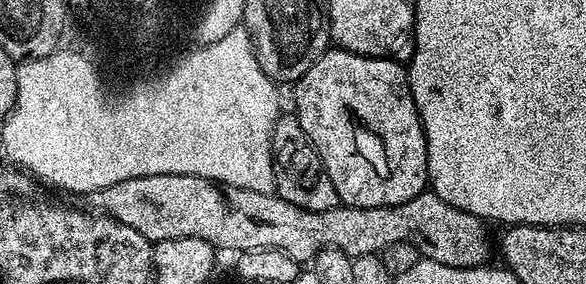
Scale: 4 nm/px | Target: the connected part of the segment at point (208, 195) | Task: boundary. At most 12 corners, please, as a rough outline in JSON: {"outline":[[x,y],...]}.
{"outline":[[194,175],[92,192],[151,241],[375,255],[410,243],[483,267],[486,220],[432,191],[390,207],[308,211]]}

